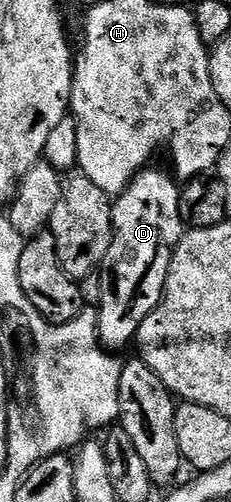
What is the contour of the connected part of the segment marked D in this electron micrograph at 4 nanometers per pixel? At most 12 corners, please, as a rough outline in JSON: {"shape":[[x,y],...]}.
{"shape":[[140,170],[111,208],[99,343],[136,341],[185,233],[181,186]]}

